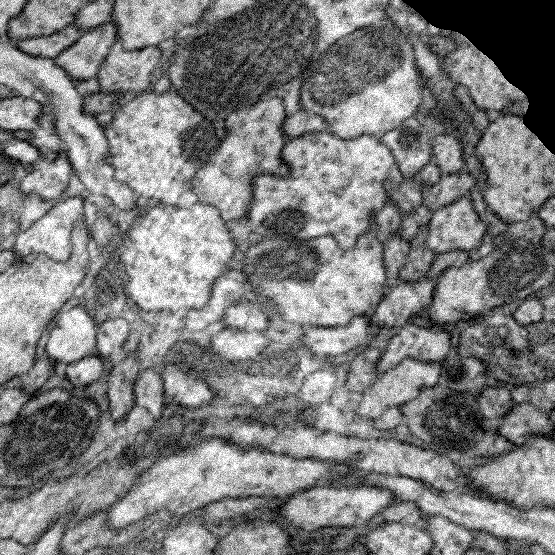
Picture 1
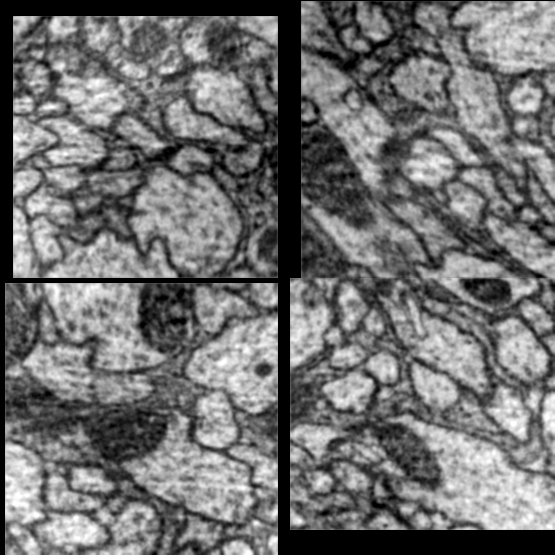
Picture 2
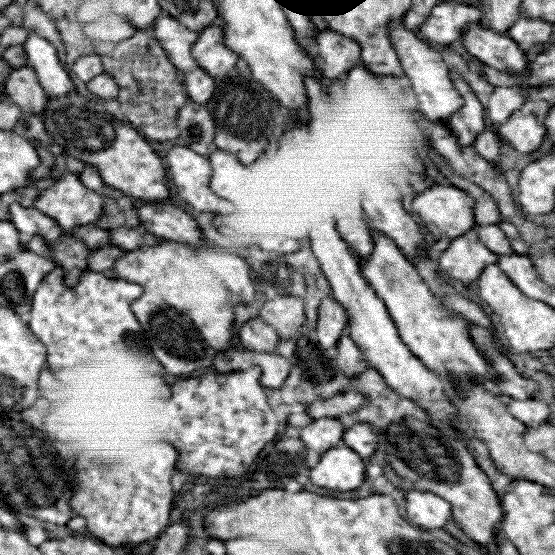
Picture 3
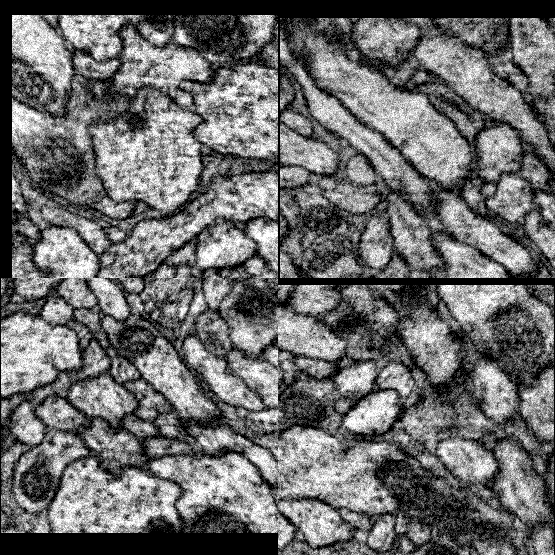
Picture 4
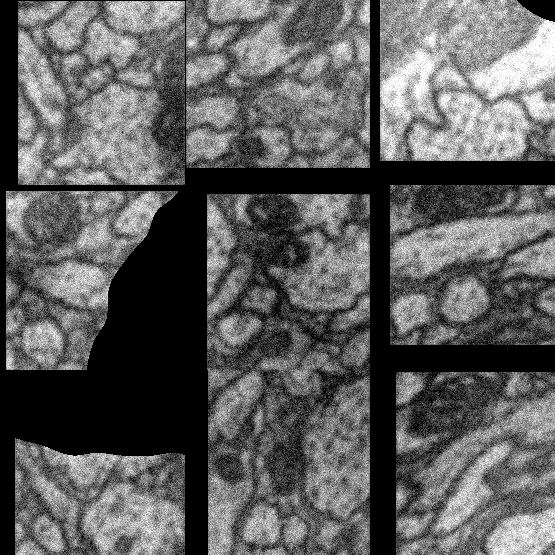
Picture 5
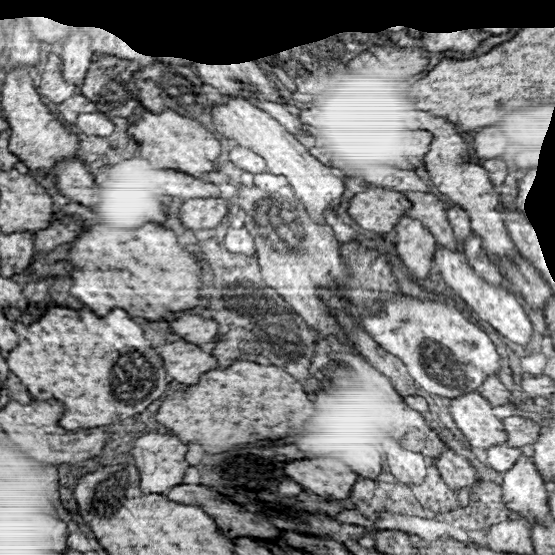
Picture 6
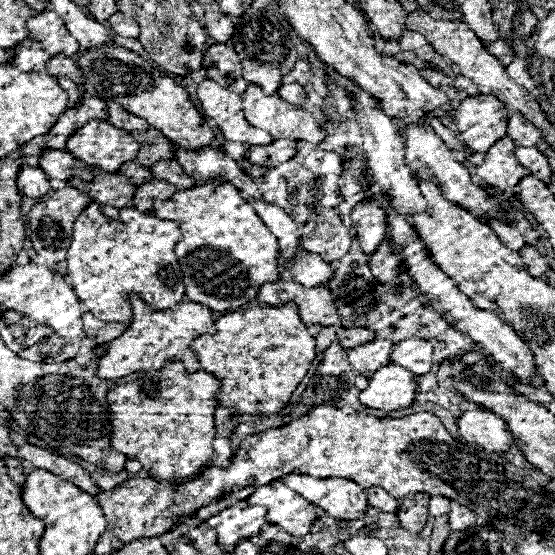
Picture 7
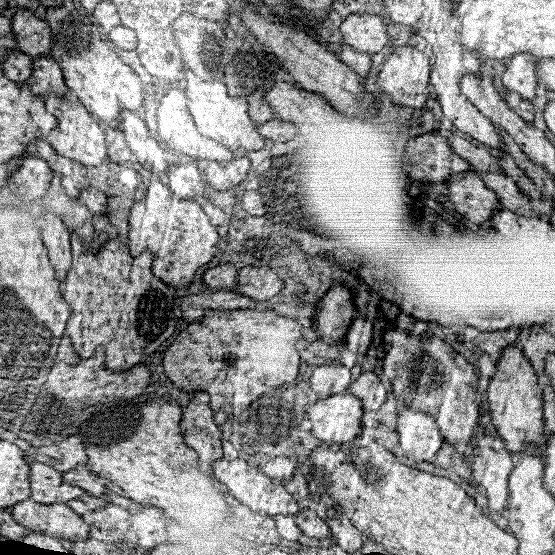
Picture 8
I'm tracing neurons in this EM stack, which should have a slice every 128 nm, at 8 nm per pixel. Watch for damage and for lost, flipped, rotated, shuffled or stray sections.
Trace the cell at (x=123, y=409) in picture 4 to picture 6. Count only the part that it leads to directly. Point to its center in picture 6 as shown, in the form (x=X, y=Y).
(x=24, y=207)

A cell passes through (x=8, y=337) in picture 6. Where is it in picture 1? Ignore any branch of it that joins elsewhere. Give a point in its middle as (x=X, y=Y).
(x=409, y=144)

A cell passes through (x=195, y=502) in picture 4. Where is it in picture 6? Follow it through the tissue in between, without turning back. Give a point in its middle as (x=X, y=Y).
(x=135, y=269)

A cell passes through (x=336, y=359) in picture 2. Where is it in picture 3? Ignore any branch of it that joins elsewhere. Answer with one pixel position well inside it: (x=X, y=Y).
(x=326, y=433)

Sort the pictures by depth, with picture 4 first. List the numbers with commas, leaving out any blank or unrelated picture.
4, 7, 3, 1, 5, 8, 2, 6

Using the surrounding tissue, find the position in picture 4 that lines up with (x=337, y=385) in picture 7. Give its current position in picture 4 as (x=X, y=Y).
(x=313, y=410)

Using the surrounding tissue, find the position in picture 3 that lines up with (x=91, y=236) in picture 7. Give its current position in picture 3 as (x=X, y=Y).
(x=58, y=293)

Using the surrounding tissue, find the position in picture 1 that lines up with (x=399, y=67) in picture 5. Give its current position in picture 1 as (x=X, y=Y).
(x=249, y=115)

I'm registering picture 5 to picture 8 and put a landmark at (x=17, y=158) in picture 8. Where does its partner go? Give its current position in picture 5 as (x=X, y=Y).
(x=77, y=526)

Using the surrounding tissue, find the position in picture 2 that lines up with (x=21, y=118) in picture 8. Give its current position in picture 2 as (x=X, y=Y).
(x=23, y=139)

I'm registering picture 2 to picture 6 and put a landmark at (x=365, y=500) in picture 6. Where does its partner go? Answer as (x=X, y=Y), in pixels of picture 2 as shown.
(x=374, y=414)

